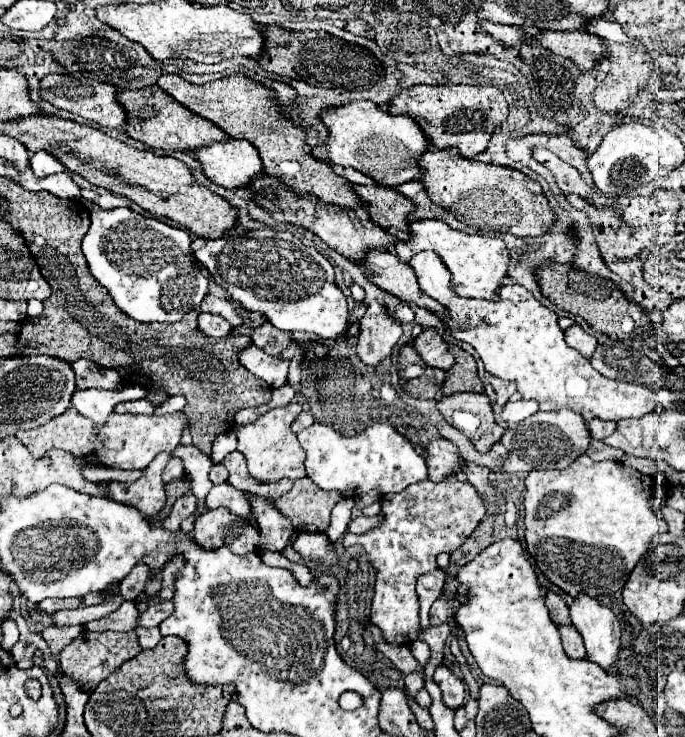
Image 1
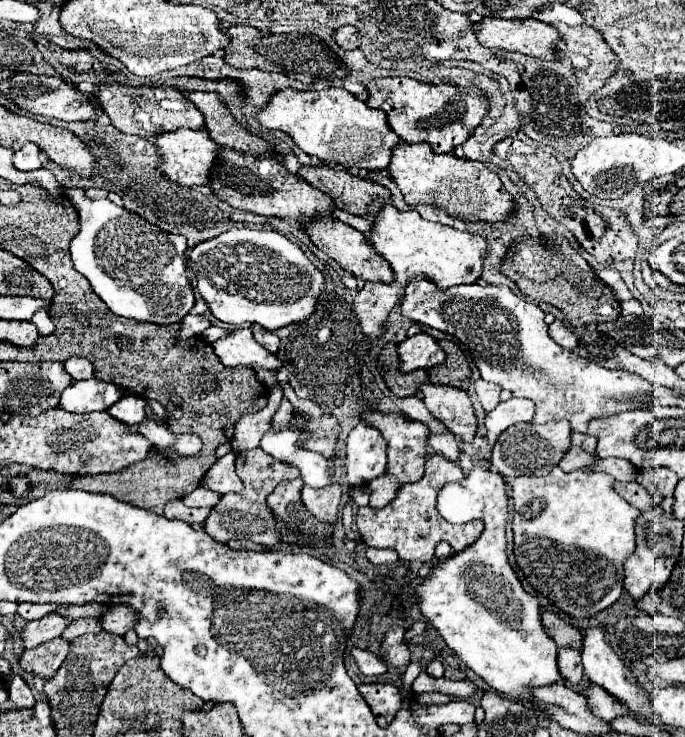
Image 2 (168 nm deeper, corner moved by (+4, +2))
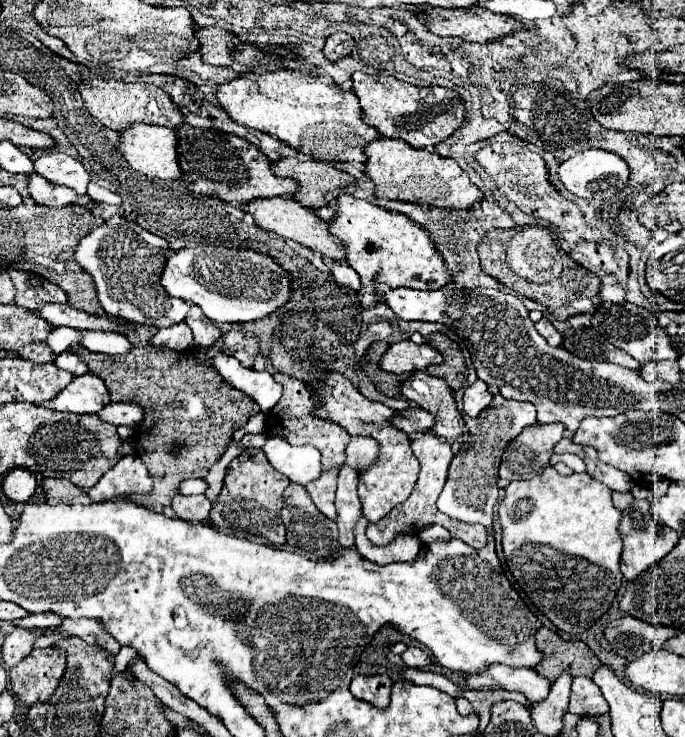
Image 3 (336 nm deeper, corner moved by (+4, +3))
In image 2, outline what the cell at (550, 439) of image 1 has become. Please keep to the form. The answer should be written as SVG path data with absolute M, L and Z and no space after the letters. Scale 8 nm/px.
M567 420L559 422L545 422L545 424L535 424L535 422L523 422L509 426L503 434L499 434L497 442L493 444L493 456L491 456L491 466L505 478L515 478L515 476L545 476L551 472L551 466L557 466L559 460L567 454L571 448L571 428Z

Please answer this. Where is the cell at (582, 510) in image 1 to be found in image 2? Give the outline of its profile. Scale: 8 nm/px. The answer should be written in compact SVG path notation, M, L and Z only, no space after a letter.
M555 466L543 478L519 476L511 486L515 560L535 590L575 618L595 616L599 610L617 602L623 590L623 562L635 552L635 520L639 518L639 510L615 492L615 482L617 480L607 472L585 468L563 472Z

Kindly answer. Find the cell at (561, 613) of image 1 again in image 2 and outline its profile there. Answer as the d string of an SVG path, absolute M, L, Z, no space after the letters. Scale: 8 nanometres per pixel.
M547 610L543 612L543 626L559 648L573 646L573 648L581 650L581 642L583 642L581 632L577 628L573 628L571 624L567 624L563 618L559 618L555 612L547 612Z

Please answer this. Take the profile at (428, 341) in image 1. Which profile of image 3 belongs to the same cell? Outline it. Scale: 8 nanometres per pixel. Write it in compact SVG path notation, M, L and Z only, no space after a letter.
M401 341L389 345L385 355L381 357L381 369L401 375L401 373L413 373L425 369L427 365L441 361L443 361L441 353L427 343L417 345L413 341Z

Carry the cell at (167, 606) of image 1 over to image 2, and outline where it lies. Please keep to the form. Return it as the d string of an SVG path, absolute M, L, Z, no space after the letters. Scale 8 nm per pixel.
M111 606L107 614L101 616L101 624L103 624L103 630L123 636L135 628L135 618L139 618L139 614L135 614L131 606Z

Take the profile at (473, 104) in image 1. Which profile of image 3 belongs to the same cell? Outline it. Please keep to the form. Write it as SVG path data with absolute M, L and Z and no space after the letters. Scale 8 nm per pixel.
M353 73L353 93L359 97L361 117L383 137L403 139L415 149L433 149L439 141L451 137L465 117L465 103L457 91L445 87L415 87L395 77Z

